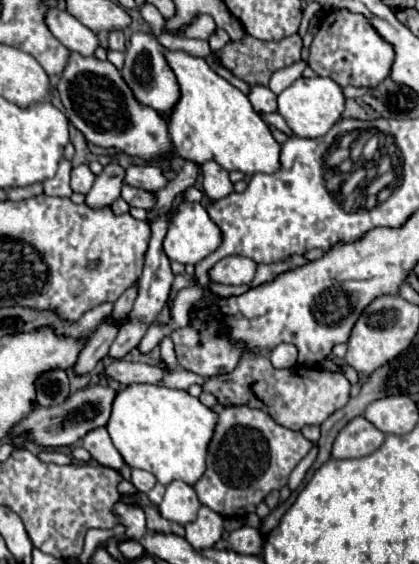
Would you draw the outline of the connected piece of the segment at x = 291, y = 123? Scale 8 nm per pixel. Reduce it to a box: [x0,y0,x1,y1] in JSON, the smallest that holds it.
[278,77,344,137]

